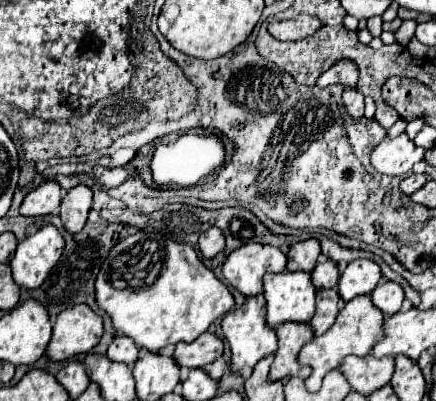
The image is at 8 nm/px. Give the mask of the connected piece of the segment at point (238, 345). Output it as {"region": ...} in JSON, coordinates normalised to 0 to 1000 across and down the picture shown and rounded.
{"region":[[[587,736],[587,741],[569,741],[564,756],[550,771],[528,776],[514,796],[509,796],[509,825],[514,840],[528,860],[532,875],[532,925],[569,925],[578,920],[601,890],[633,880],[633,825],[615,820],[615,810],[606,810],[606,736]]]}

